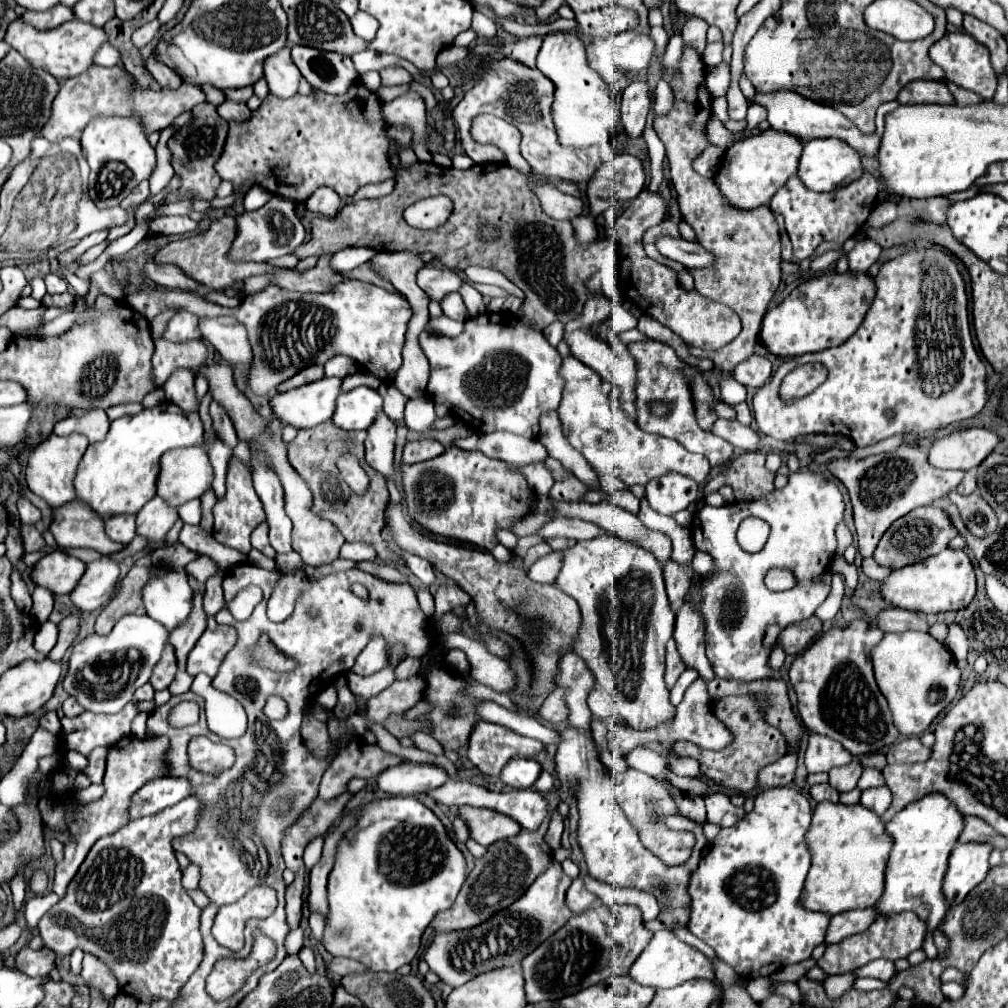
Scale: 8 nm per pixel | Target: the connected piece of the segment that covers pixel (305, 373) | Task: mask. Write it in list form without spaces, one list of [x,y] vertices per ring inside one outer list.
[[[307,366],[305,370],[297,372],[293,378],[287,378],[285,382],[281,382],[277,386],[277,392],[291,390],[295,386],[303,386],[303,384],[309,384],[309,382],[315,382],[315,380],[321,380],[321,378],[323,378],[323,366]]]

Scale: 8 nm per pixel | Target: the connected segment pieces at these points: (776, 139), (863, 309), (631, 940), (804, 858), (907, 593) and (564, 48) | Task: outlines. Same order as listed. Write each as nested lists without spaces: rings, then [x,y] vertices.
[[[765,130],[737,142],[727,154],[717,172],[717,184],[725,196],[725,204],[739,210],[753,210],[767,206],[773,194],[795,174],[795,162],[799,160],[799,146],[791,134],[779,134],[777,130]]]
[[[823,274],[797,286],[781,304],[771,308],[761,320],[759,338],[771,354],[781,358],[795,358],[839,346],[861,326],[873,298],[875,284],[867,274]]]
[[[595,902],[587,914],[573,916],[563,928],[535,948],[535,952],[523,958],[527,1002],[559,1000],[587,986],[595,986],[605,978],[627,974],[631,962],[635,962],[649,940],[651,932],[643,926],[639,910],[631,906],[611,908],[603,902]]]
[[[769,788],[755,796],[753,810],[735,826],[719,830],[719,834],[707,842],[701,854],[701,862],[695,874],[691,874],[691,920],[689,930],[705,940],[721,958],[743,978],[771,976],[787,964],[807,960],[815,946],[825,938],[829,914],[805,910],[799,904],[805,876],[809,872],[811,856],[803,842],[807,826],[811,824],[811,804],[795,788]]]
[[[943,550],[923,562],[915,562],[903,568],[895,568],[879,588],[881,598],[903,610],[939,614],[949,610],[963,610],[975,596],[975,572],[969,556],[963,550]]]
[[[571,32],[547,34],[537,56],[537,68],[555,84],[553,120],[561,142],[573,148],[603,144],[611,136],[611,130],[615,130],[617,118],[611,112],[609,86],[587,64],[585,46],[581,38]]]

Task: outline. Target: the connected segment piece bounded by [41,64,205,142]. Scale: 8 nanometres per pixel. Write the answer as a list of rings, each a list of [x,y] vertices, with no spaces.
[[[93,64],[87,72],[75,76],[75,78],[69,78],[61,84],[59,94],[53,100],[51,120],[41,130],[41,134],[45,138],[55,140],[55,142],[59,138],[65,138],[65,136],[79,138],[83,128],[87,126],[87,122],[99,114],[105,114],[105,116],[113,116],[113,114],[115,116],[141,116],[143,126],[147,128],[147,134],[151,134],[151,132],[167,128],[179,114],[205,102],[205,92],[199,86],[181,84],[177,90],[161,88],[159,92],[137,88],[133,94],[131,84],[133,84],[133,76],[123,66],[103,68],[103,66]]]

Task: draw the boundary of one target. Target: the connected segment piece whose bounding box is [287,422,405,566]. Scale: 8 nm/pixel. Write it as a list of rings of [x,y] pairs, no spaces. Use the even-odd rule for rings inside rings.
[[[323,422],[323,424],[317,424],[313,428],[299,430],[295,440],[287,444],[289,462],[303,476],[303,480],[311,486],[313,498],[315,498],[313,510],[319,516],[331,520],[339,528],[339,532],[343,534],[343,538],[347,542],[367,542],[367,544],[375,546],[379,562],[405,566],[405,560],[399,558],[395,552],[391,552],[387,548],[387,544],[381,540],[381,530],[385,526],[383,510],[385,510],[385,502],[389,500],[389,492],[387,492],[387,484],[385,484],[383,474],[379,474],[377,470],[367,466],[367,462],[363,458],[363,440],[365,440],[365,436],[367,436],[365,432],[339,430],[337,426],[331,426],[331,422]],[[345,452],[351,452],[359,460],[359,464],[363,466],[363,470],[369,476],[369,488],[367,488],[365,496],[355,494],[347,486],[347,482],[341,478],[341,474],[337,470],[337,458],[341,454],[345,454]],[[379,500],[381,500],[381,506],[379,506]]]

